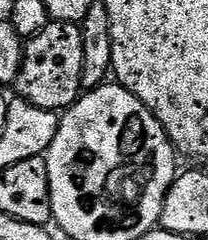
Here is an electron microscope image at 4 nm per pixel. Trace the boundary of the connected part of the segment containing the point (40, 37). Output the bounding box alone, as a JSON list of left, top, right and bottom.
[16,20,84,110]

